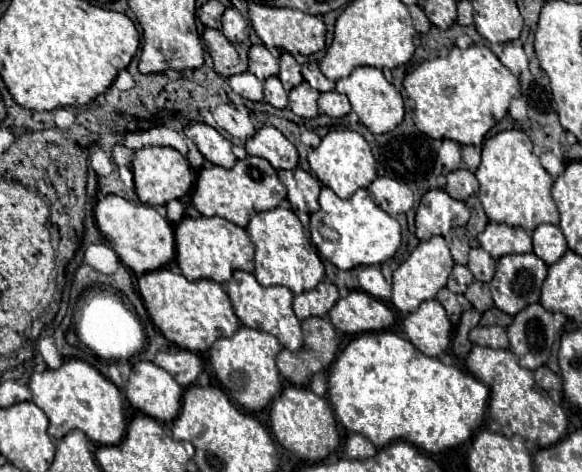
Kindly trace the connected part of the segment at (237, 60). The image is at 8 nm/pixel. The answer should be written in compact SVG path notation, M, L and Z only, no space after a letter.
M206 28L204 44L214 60L214 70L226 78L248 70L248 50L242 44L230 42L220 30Z

